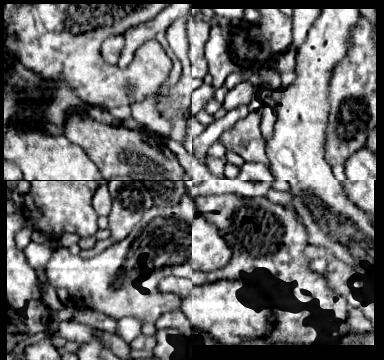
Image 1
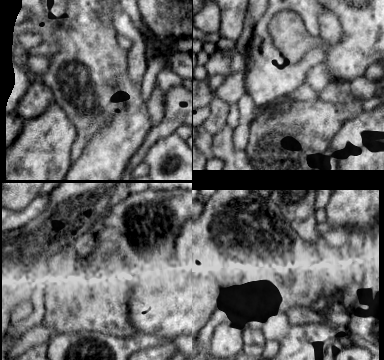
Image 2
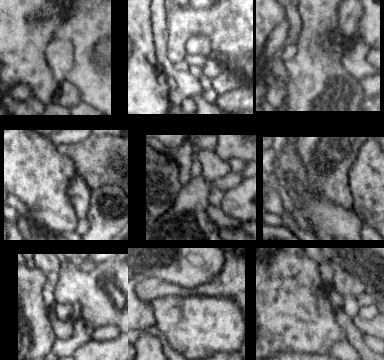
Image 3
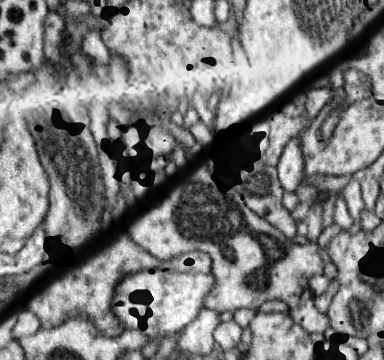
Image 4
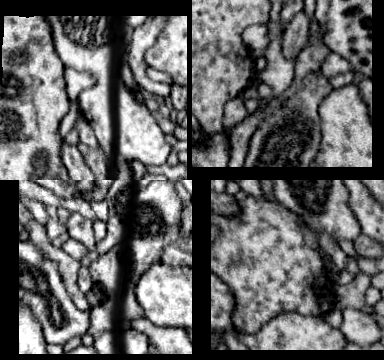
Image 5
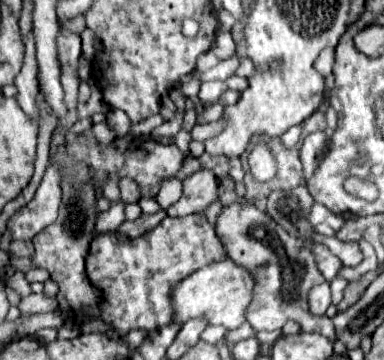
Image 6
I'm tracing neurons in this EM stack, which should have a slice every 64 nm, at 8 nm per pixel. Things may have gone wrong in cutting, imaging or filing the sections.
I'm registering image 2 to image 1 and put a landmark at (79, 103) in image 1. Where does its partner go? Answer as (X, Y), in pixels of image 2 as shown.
(352, 76)

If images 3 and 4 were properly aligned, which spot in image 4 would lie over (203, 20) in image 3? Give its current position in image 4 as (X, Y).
(191, 36)

